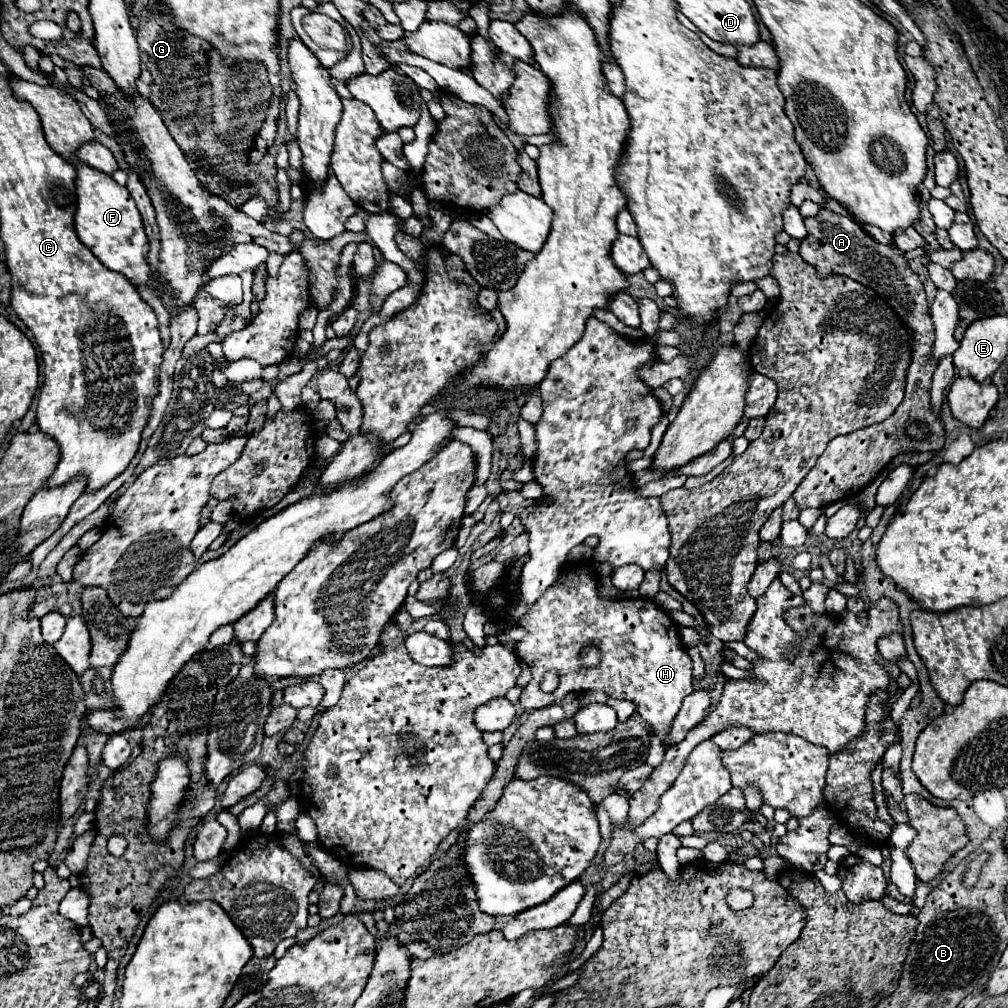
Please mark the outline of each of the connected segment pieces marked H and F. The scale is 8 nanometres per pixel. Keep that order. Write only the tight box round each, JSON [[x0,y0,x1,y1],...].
[[515,563,693,739],[75,163,149,287]]

